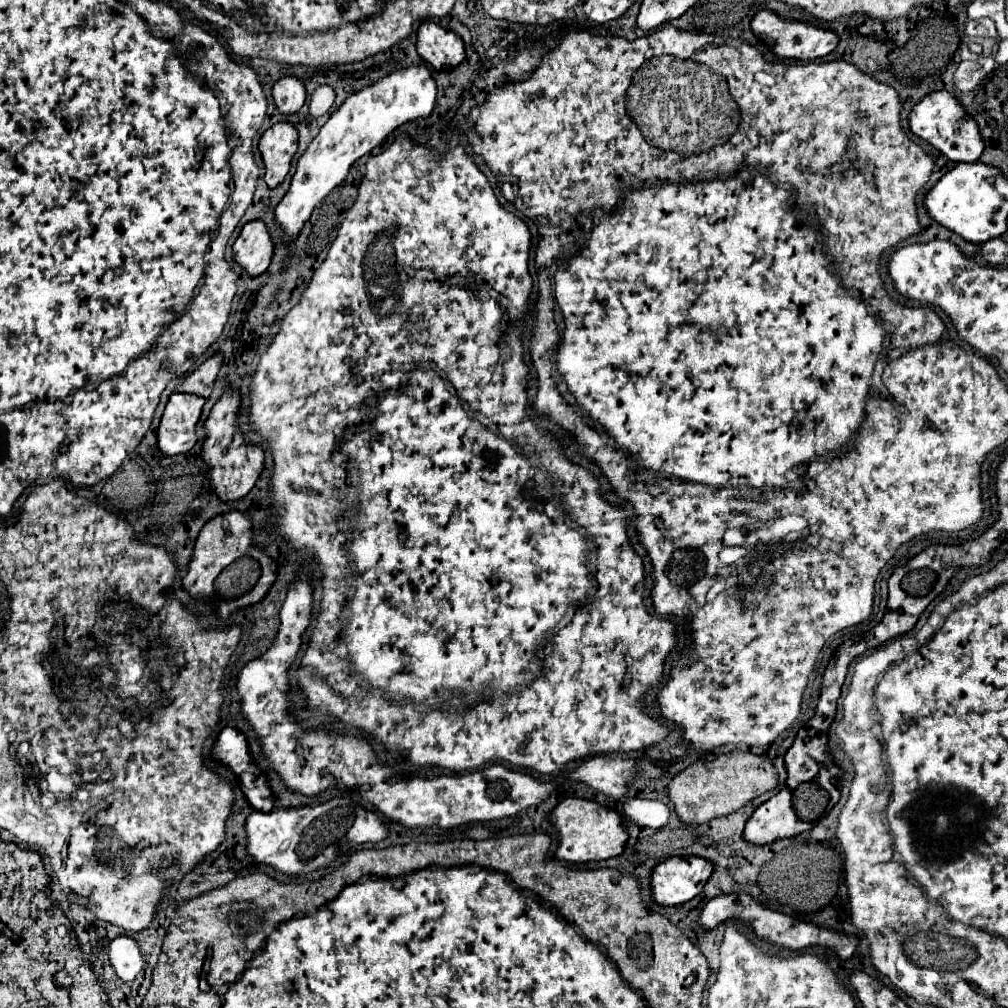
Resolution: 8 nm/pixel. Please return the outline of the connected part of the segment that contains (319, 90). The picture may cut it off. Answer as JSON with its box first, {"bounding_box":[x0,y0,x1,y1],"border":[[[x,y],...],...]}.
{"bounding_box":[309,86,335,118],"border":[[[317,86],[313,96],[311,96],[311,102],[309,102],[309,112],[313,118],[319,118],[323,114],[327,114],[331,108],[333,108],[333,102],[335,102],[335,90],[331,86]]]}

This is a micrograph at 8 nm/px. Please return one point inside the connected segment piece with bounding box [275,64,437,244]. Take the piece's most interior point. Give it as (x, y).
(363, 121)

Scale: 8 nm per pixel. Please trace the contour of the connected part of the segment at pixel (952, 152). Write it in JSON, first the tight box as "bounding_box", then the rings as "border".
{"bounding_box":[909,90,983,162],"border":[[[947,90],[931,92],[927,94],[911,112],[909,116],[911,130],[915,136],[927,140],[931,146],[935,146],[941,154],[945,154],[953,162],[977,162],[983,154],[983,136],[979,132],[977,122],[967,114],[963,104]]]}

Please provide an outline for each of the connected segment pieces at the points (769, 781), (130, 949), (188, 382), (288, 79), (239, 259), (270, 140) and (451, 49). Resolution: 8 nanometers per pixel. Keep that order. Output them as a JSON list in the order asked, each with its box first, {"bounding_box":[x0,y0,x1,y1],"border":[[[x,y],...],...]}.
[{"bounding_box":[669,750,777,824],"border":[[[733,750],[729,754],[721,754],[709,762],[691,764],[683,772],[679,772],[669,784],[669,798],[675,804],[675,812],[683,822],[689,824],[705,824],[713,818],[727,816],[755,796],[761,796],[777,786],[777,770],[767,756],[755,756],[751,752]]]},{"bounding_box":[109,936,143,982],"border":[[[117,936],[109,946],[109,960],[123,982],[133,982],[143,970],[143,958],[139,946],[129,936]]]},{"bounding_box":[177,352,223,398],"border":[[[217,352],[217,354],[209,356],[191,376],[187,376],[183,380],[183,384],[177,386],[177,390],[179,392],[189,392],[189,394],[197,394],[197,396],[209,398],[221,364],[223,364],[223,354]]]},{"bounding_box":[273,76,307,114],"border":[[[283,76],[273,86],[273,100],[275,100],[279,112],[283,112],[283,114],[297,112],[307,100],[303,82],[295,76]]]},{"bounding_box":[233,220,273,274],"border":[[[251,220],[243,226],[239,238],[233,244],[233,260],[245,268],[247,274],[263,274],[273,256],[273,240],[263,220]]]},{"bounding_box":[259,122,297,188],"border":[[[277,122],[263,132],[259,150],[267,168],[265,182],[269,188],[275,188],[285,180],[297,152],[297,138],[297,128],[291,122]]]},{"bounding_box":[417,22,465,70],"border":[[[423,22],[417,34],[417,52],[435,70],[451,70],[465,58],[461,36],[435,22]]]}]

